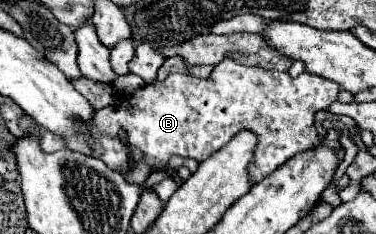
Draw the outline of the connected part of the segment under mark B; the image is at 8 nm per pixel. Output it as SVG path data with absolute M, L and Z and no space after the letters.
M225 57L207 79L197 79L187 73L169 73L165 81L161 83L155 81L151 85L145 85L133 95L117 101L115 105L97 109L93 113L93 119L87 123L87 133L89 137L107 135L113 139L121 139L121 133L125 133L127 135L127 139L123 141L125 147L129 147L129 151L133 147L139 149L143 153L143 159L135 161L129 155L129 167L119 173L131 185L145 185L147 177L155 169L167 167L173 155L203 161L211 155L213 147L223 147L241 129L249 129L249 131L255 131L259 137L259 143L255 147L255 161L249 167L251 177L257 183L259 179L275 171L279 165L283 165L295 153L311 149L321 141L321 135L317 133L317 127L315 127L315 113L321 109L327 109L337 99L339 91L341 87L337 87L337 83L333 83L331 79L309 75L307 71L301 73L299 77L291 77L287 71L279 73L279 71L269 71L263 67L245 67L233 61L233 57Z

